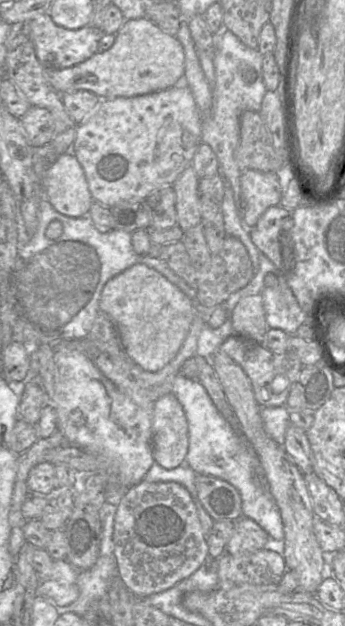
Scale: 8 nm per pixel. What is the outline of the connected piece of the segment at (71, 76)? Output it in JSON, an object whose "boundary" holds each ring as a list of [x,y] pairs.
{"boundary":[[[147,17],[125,20],[115,34],[115,42],[108,50],[96,52],[89,59],[63,69],[46,69],[46,78],[60,94],[87,90],[100,99],[131,97],[170,88],[183,82],[185,54],[175,36],[167,34]]]}

